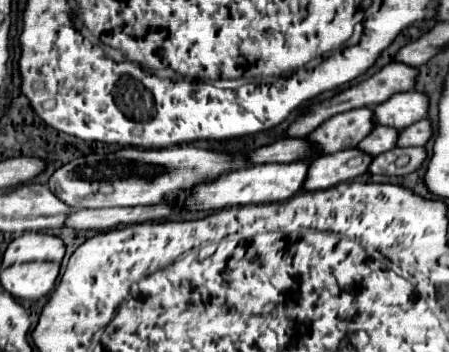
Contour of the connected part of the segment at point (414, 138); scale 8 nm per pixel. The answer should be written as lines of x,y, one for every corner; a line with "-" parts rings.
421,119
411,127
399,131
397,147
423,147
429,141
429,137
431,137
431,123
427,119

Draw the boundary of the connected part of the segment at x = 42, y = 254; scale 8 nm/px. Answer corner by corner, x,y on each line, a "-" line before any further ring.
29,231
15,237
5,251
3,267
27,261
61,261
65,255
65,245
57,235

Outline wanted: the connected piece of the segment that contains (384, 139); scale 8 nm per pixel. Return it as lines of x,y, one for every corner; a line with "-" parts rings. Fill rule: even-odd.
375,127
371,131
371,135
367,135
359,145
357,149
375,157
383,151
389,151
395,147
395,131
391,131
391,127

